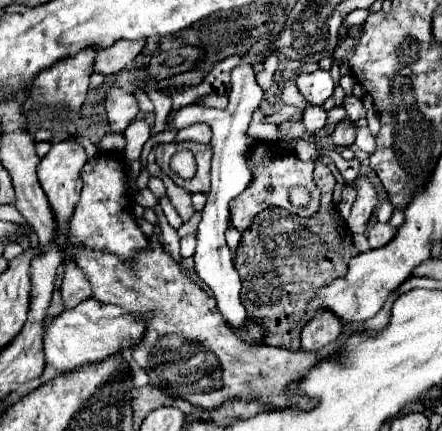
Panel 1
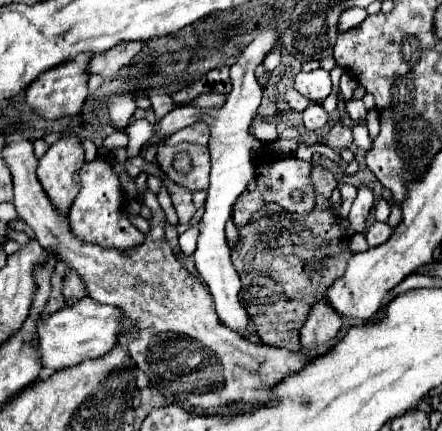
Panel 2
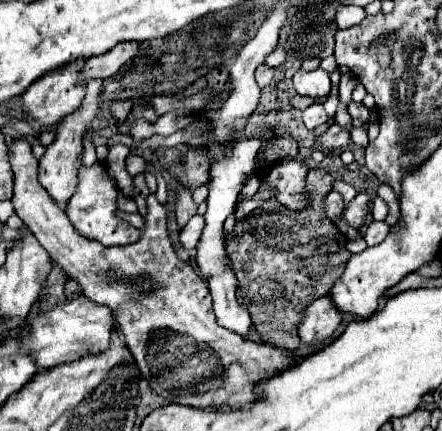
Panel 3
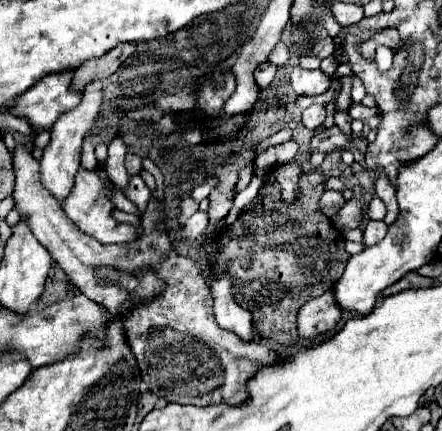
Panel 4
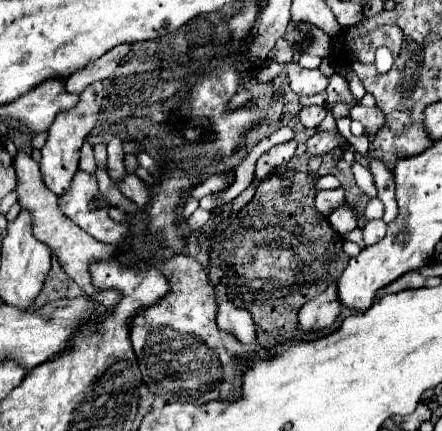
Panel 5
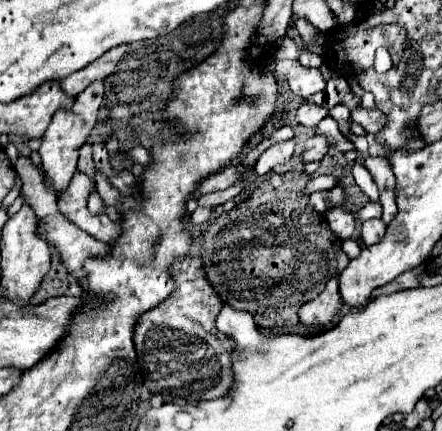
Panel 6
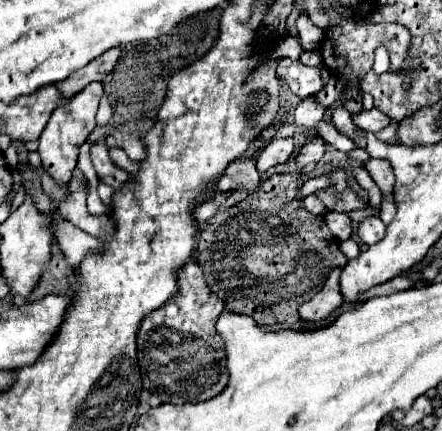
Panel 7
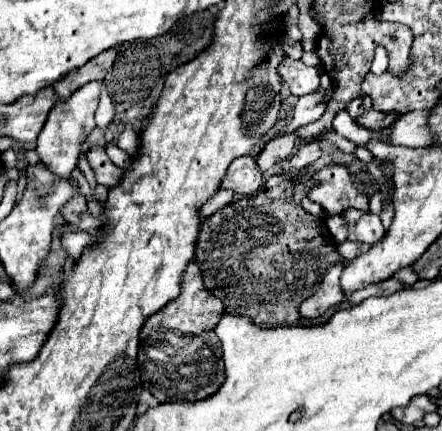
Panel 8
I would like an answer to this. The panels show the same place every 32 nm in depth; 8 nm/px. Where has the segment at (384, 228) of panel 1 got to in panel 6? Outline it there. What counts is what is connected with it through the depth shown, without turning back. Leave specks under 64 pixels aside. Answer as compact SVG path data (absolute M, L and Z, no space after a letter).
M366 220L362 224L362 240L366 246L376 244L384 234L386 234L386 224L382 220Z

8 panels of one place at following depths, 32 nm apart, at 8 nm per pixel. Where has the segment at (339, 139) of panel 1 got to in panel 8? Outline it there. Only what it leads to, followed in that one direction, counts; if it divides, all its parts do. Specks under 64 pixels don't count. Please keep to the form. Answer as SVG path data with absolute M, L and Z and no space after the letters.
M314 140L314 142L302 144L302 146L298 148L298 152L290 158L290 162L292 162L292 176L298 174L302 168L306 168L310 162L316 162L320 156L322 156L320 140Z

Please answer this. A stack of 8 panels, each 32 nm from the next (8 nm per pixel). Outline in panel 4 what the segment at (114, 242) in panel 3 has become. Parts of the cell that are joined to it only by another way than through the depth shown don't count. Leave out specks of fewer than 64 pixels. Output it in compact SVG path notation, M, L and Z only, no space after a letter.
M80 168L78 170L74 190L64 200L62 210L80 228L80 232L84 232L84 234L100 240L100 244L126 244L126 242L134 242L138 238L138 230L134 226L120 224L118 220L114 220L114 216L112 216L112 210L114 210L112 192L110 192L108 184L102 182L102 178L98 174L98 168L94 168L94 170Z

